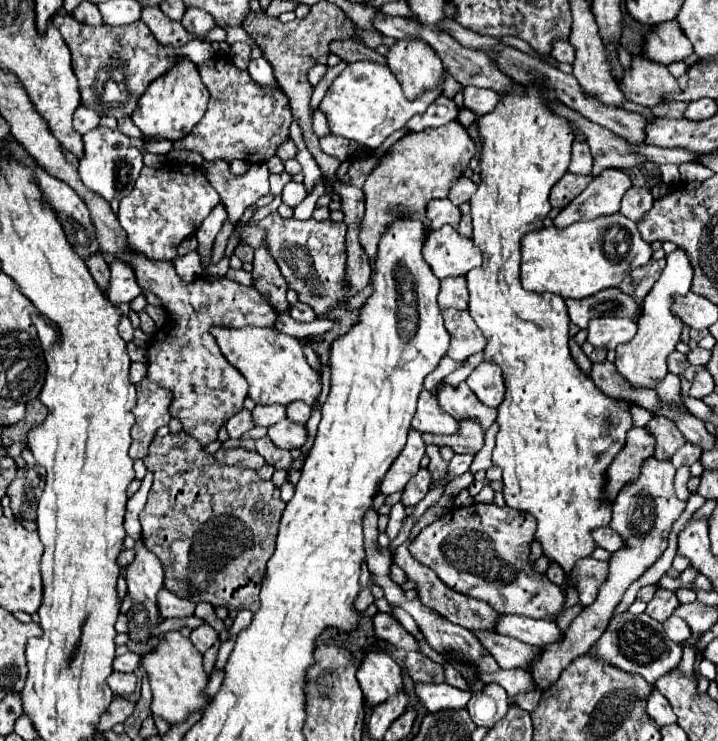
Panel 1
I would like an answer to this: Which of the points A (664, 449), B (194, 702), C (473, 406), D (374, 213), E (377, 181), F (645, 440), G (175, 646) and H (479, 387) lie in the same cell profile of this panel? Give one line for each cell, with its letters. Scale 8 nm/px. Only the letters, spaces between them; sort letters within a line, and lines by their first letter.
A
B G
C
D E
F
H

